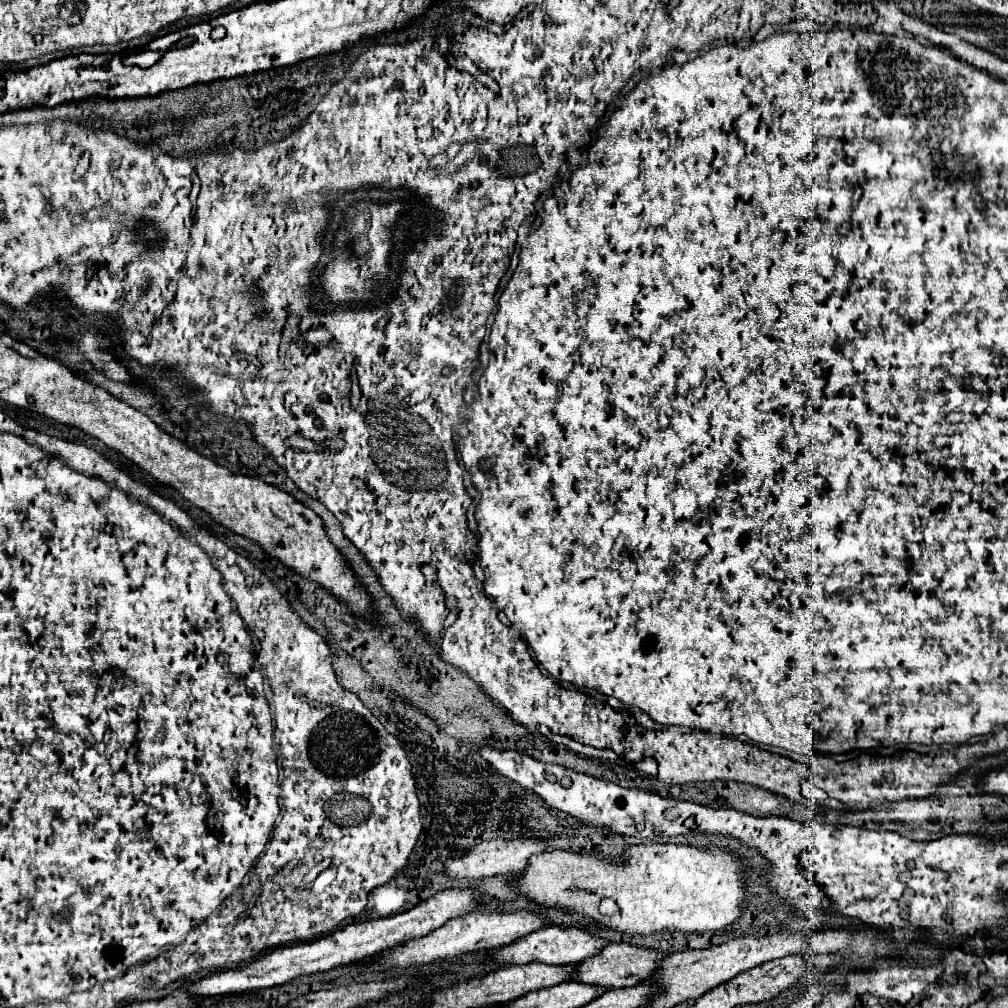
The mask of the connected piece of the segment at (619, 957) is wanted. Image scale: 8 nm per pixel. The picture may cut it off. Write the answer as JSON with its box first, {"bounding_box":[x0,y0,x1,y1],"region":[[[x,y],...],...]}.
{"bounding_box":[572,943,664,989],"region":[[[608,943],[600,953],[574,963],[576,971],[572,973],[572,981],[596,985],[596,987],[604,987],[604,989],[634,987],[634,985],[640,985],[644,979],[648,979],[648,975],[652,975],[652,967],[656,967],[656,963],[660,959],[664,959],[664,955],[658,951],[640,949],[640,947],[628,945],[628,943],[618,943],[618,945]]]}

